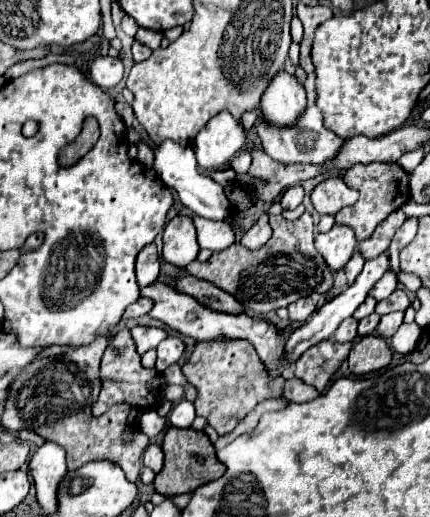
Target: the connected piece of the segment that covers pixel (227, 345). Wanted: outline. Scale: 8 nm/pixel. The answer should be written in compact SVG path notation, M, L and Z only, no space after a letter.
M209 340L197 342L189 360L183 364L183 376L197 390L195 412L207 418L209 426L217 430L219 436L233 432L233 428L251 412L261 400L283 394L283 378L269 378L265 364L259 360L253 344L249 340Z

